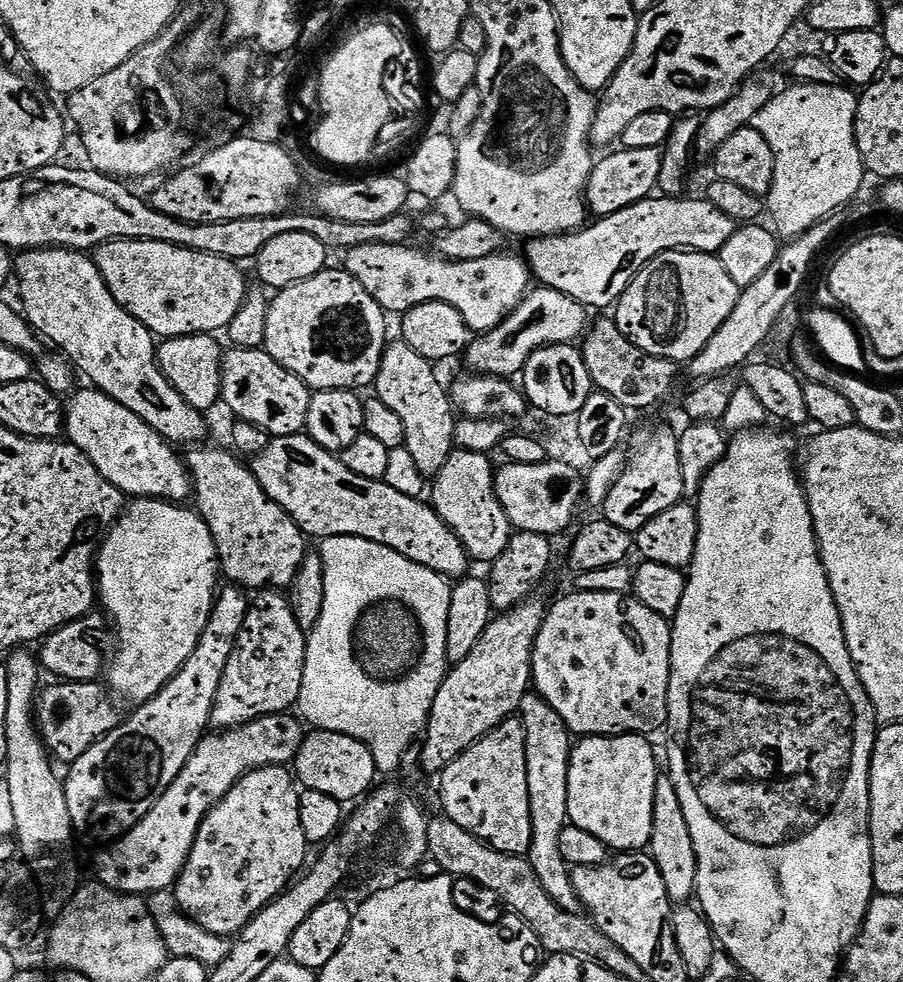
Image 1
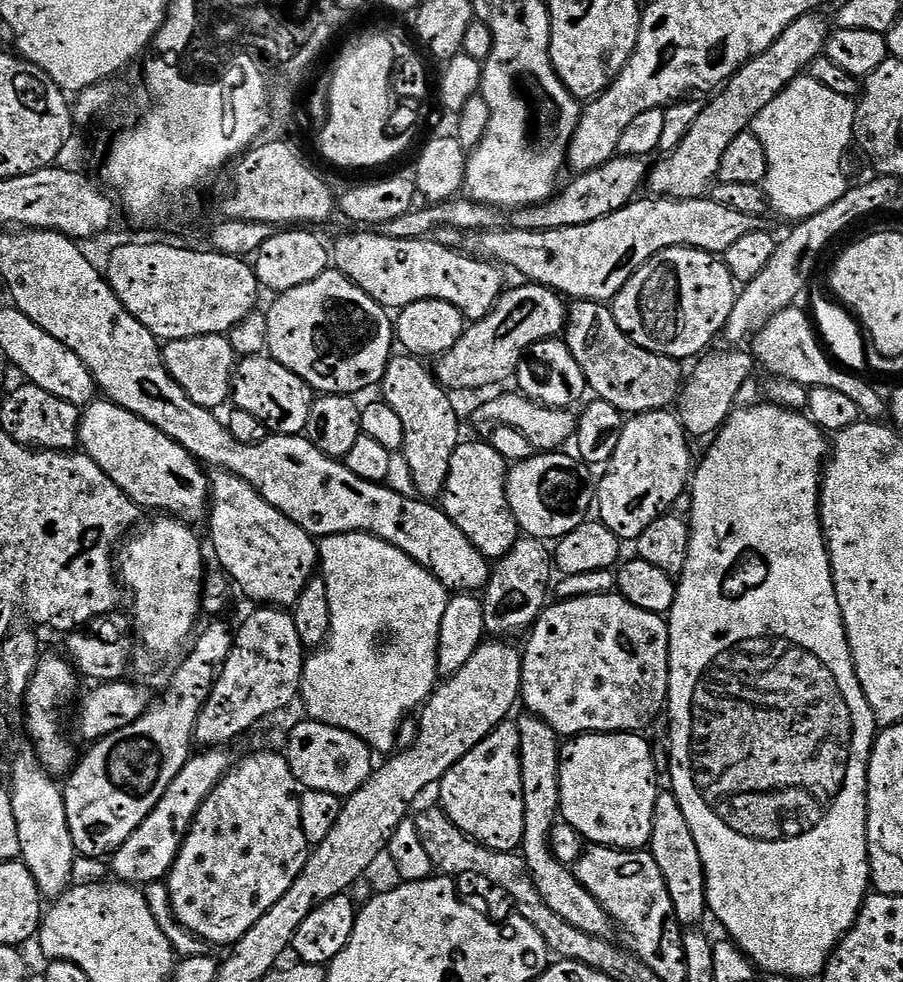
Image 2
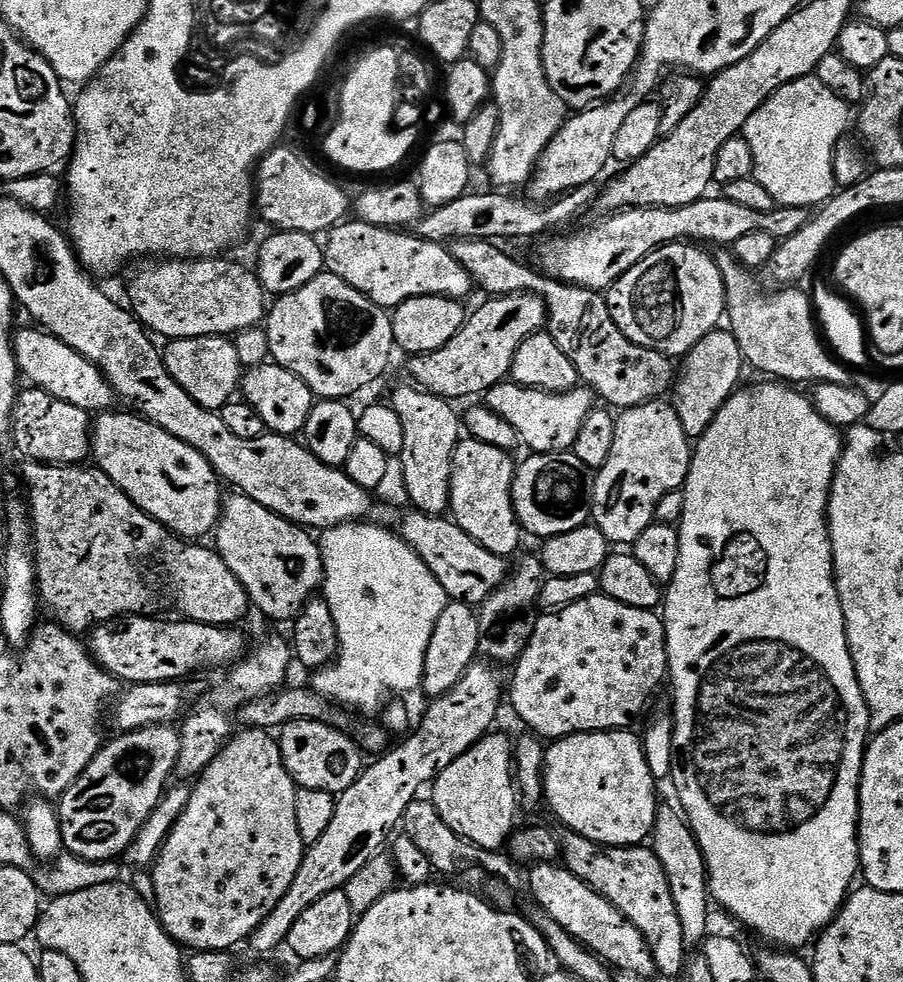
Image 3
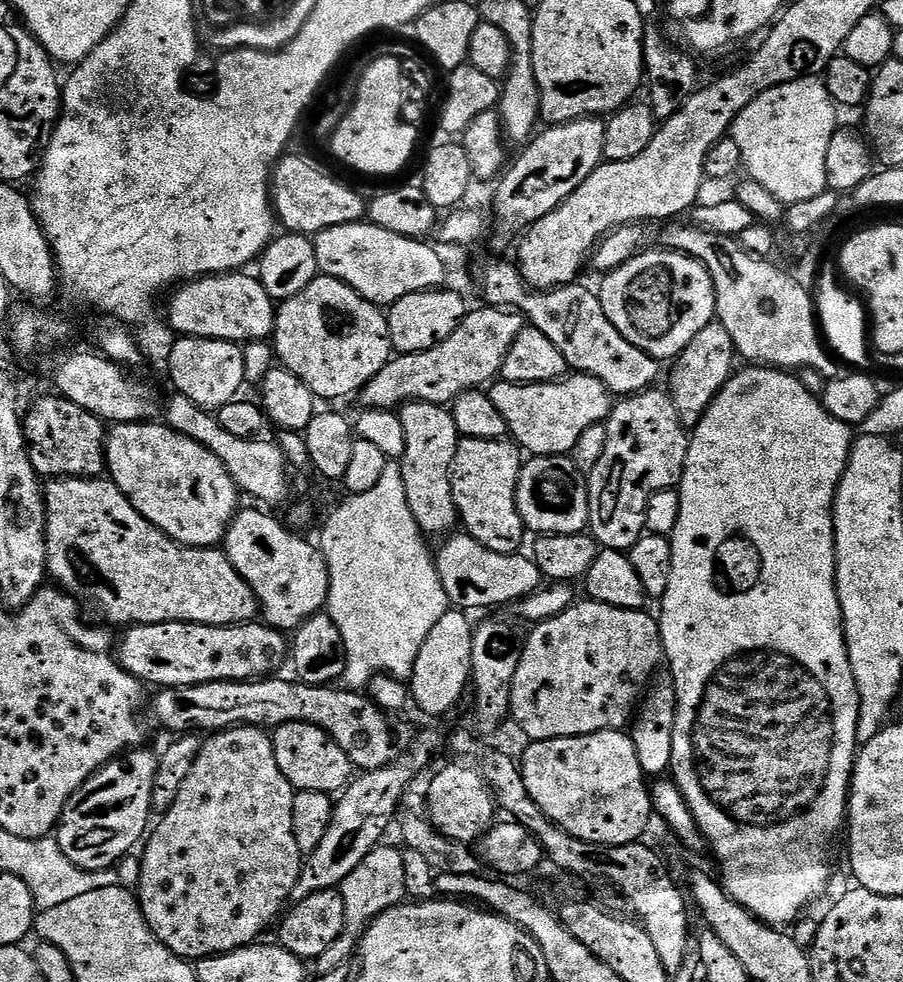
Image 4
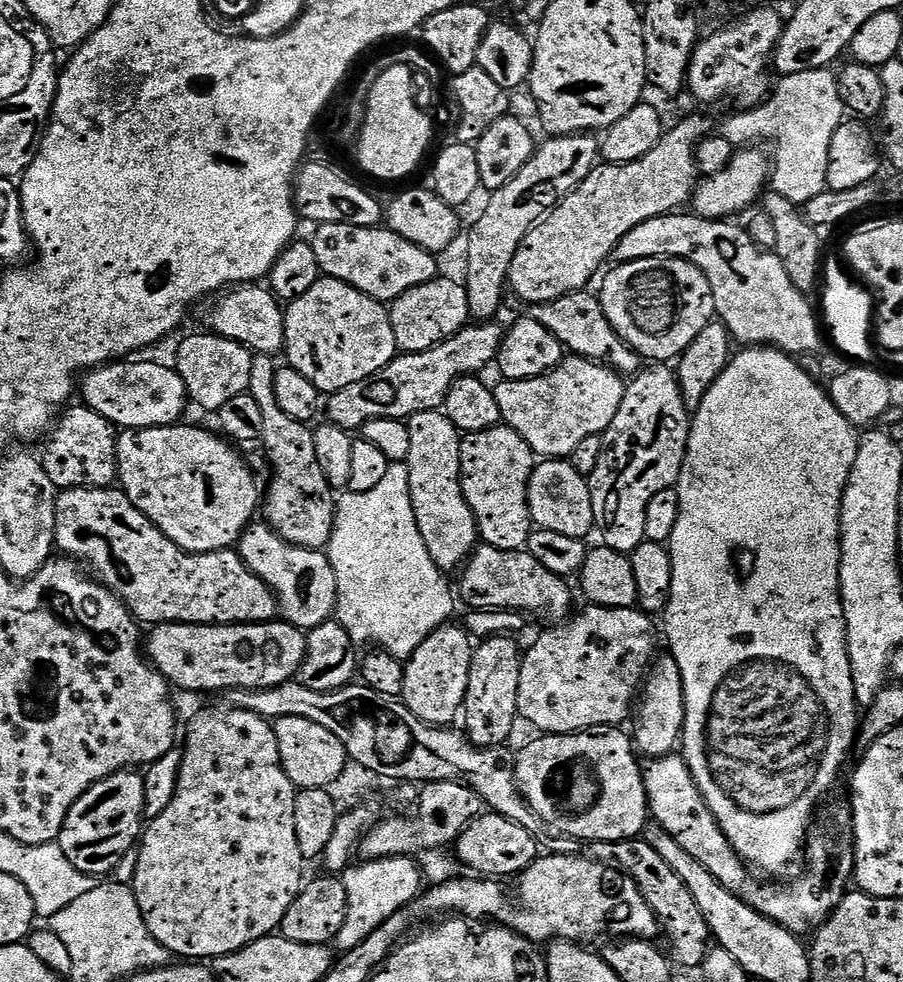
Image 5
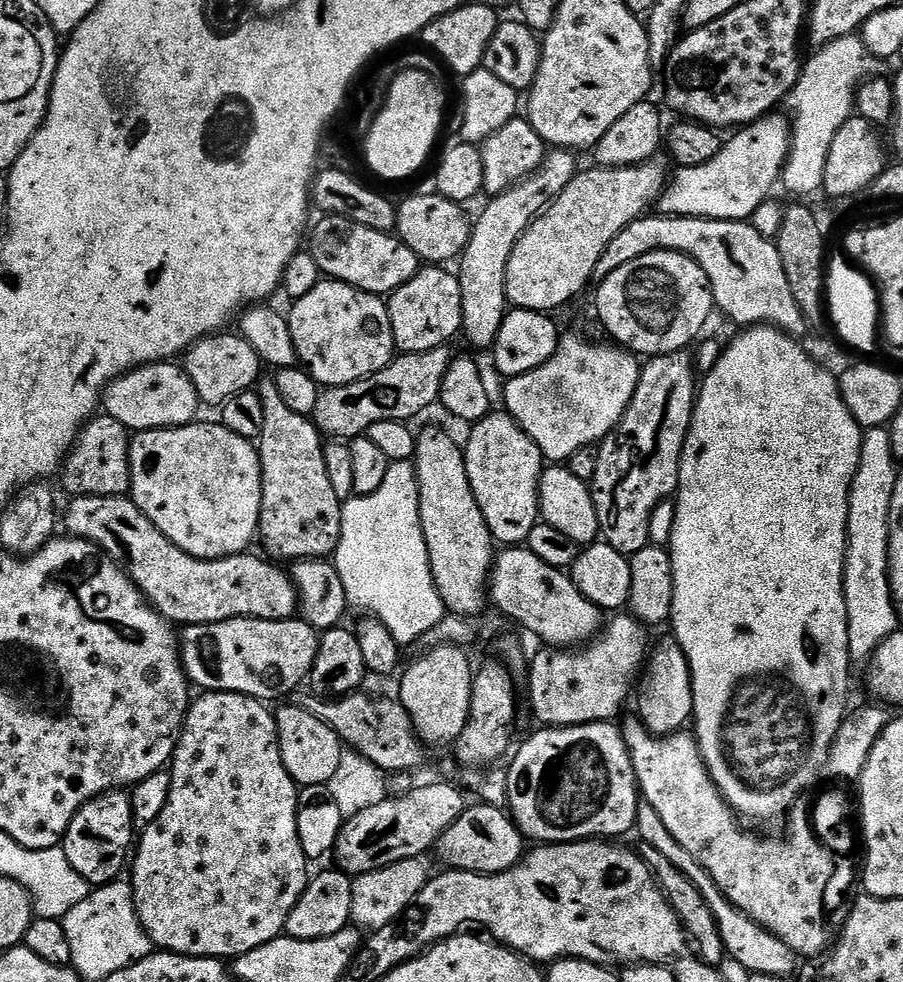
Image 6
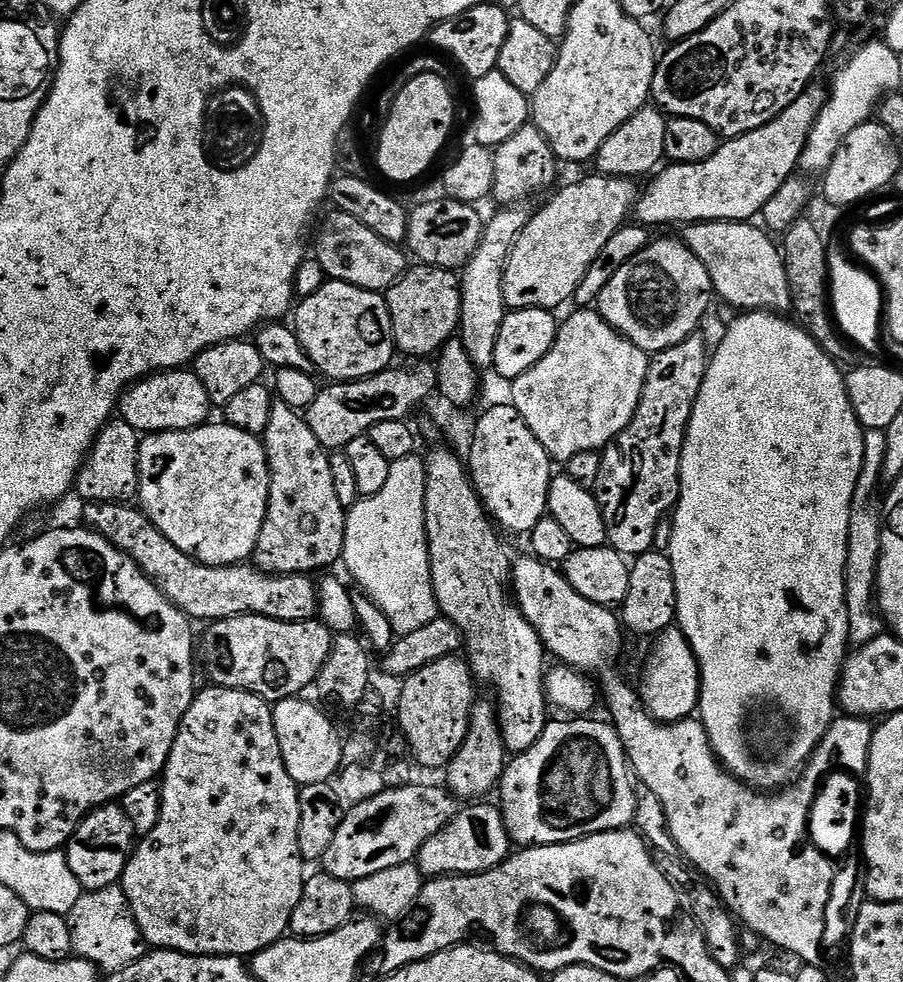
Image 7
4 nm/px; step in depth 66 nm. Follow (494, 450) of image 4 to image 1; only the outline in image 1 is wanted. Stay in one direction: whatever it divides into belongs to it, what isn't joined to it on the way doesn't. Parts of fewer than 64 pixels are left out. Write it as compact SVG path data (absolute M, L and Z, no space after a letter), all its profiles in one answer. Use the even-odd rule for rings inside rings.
M465 448L454 450L442 466L442 470L431 481L432 497L430 503L436 513L458 534L464 549L473 561L491 562L506 550L508 540L513 534L512 523L496 493L496 472L487 455L471 452Z

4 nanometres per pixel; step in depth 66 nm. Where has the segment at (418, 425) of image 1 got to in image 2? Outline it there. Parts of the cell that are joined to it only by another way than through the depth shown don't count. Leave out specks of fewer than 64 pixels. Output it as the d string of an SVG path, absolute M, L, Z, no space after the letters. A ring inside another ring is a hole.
M393 355L384 372L382 399L402 422L406 434L402 457L408 463L408 476L416 487L415 495L432 502L443 497L446 478L450 474L450 458L454 458L454 450L462 443L462 436L460 420L452 405L453 397L441 386L433 369L424 364L427 363L415 356Z

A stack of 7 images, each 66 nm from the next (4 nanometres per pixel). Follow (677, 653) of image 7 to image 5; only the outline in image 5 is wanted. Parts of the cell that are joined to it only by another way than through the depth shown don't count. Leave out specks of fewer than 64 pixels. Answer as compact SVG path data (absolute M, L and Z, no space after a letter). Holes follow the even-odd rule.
M671 654L661 655L653 663L642 685L635 720L634 744L645 757L670 756L677 751L684 735L684 687L678 662Z

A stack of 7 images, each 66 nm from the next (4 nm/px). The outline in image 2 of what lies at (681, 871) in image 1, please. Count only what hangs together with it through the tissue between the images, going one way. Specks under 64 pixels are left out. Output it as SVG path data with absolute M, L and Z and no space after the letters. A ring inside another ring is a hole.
M670 790L657 793L655 800L654 822L652 823L651 842L648 850L662 872L663 880L674 902L676 920L681 927L697 927L704 916L707 917L708 896L705 886L705 870L697 842L687 825L686 816L678 805L678 800Z

